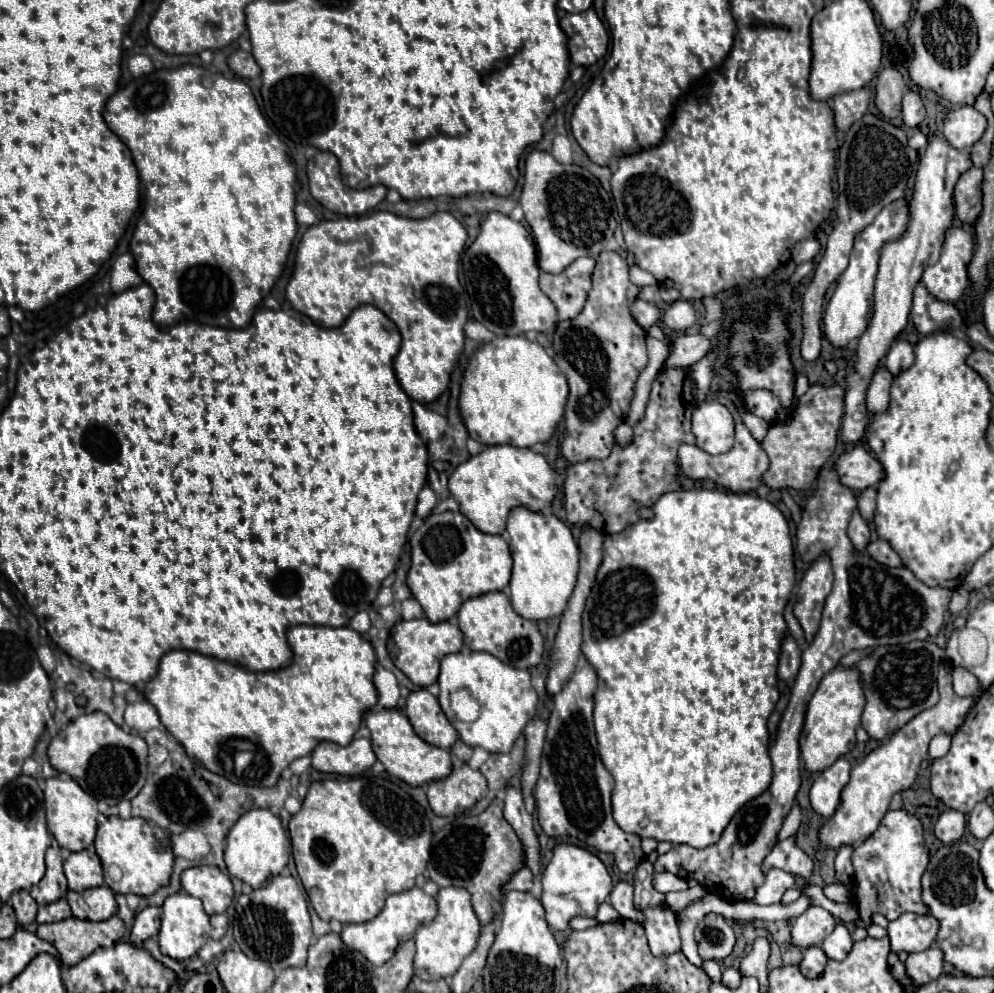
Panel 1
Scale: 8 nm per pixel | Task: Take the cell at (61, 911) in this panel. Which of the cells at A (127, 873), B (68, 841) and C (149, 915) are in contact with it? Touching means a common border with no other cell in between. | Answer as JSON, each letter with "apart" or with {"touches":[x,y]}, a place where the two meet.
{"A":"apart","B":"apart","C":"apart"}

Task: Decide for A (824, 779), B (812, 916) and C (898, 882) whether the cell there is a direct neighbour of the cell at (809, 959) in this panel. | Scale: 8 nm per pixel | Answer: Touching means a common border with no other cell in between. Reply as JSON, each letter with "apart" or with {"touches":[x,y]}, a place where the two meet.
{"A":"apart","B":{"touches":[812,945]},"C":"apart"}

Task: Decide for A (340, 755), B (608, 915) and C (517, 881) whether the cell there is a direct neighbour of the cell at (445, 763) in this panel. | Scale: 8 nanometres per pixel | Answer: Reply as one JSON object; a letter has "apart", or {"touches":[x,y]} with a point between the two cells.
{"A":{"touches":[372,749]},"B":"apart","C":"apart"}

